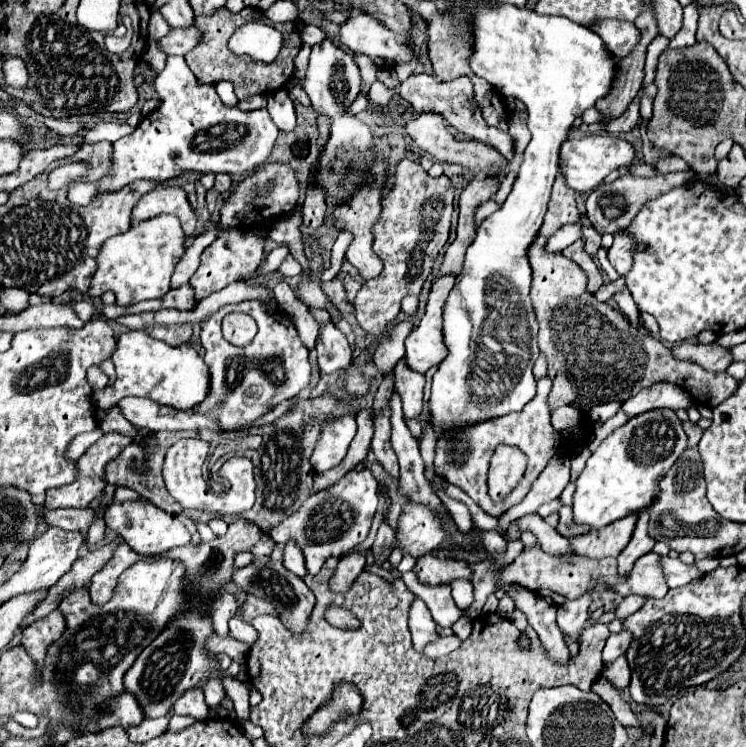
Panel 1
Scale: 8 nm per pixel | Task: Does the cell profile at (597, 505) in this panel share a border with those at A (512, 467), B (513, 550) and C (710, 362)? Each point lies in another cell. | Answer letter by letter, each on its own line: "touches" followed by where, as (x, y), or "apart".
A: apart
B: apart
C: apart

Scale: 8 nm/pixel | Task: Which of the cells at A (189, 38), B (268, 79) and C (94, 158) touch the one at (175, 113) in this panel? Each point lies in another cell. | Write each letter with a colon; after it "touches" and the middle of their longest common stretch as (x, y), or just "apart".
A: touches (175, 54)
B: touches (195, 73)
C: touches (109, 168)

